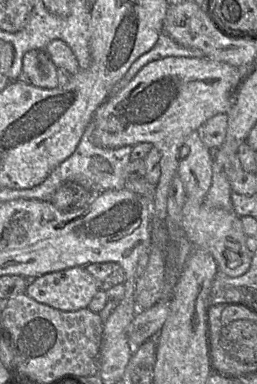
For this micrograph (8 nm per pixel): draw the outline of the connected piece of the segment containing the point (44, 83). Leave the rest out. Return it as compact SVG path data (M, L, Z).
M46 51L26 52L22 67L24 80L33 86L52 89L59 85L57 67Z

